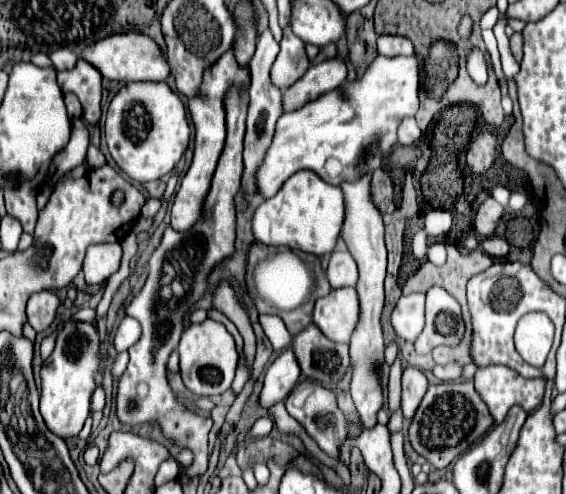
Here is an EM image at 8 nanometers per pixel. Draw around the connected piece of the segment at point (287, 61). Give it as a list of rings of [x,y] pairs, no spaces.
[[[291,25],[283,29],[281,51],[271,67],[271,81],[281,91],[287,91],[299,77],[309,69],[309,59],[305,53],[305,43],[291,31]]]

